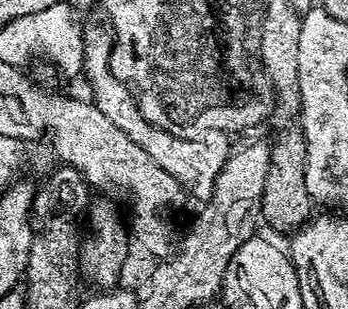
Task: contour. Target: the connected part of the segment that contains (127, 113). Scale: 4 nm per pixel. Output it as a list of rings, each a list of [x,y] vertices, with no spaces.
[[[105,25],[103,27],[92,26],[83,31],[81,73],[88,82],[91,103],[95,104],[106,118],[111,119],[124,134],[128,134],[132,142],[135,142],[136,146],[140,146],[162,170],[176,178],[183,191],[189,195],[191,193],[198,199],[198,202],[207,201],[212,195],[217,176],[232,153],[229,133],[214,130],[210,136],[190,140],[168,134],[167,131],[160,130],[154,124],[149,123],[144,118],[139,101],[130,86],[125,81],[115,78],[111,72],[112,44],[111,31]]]

